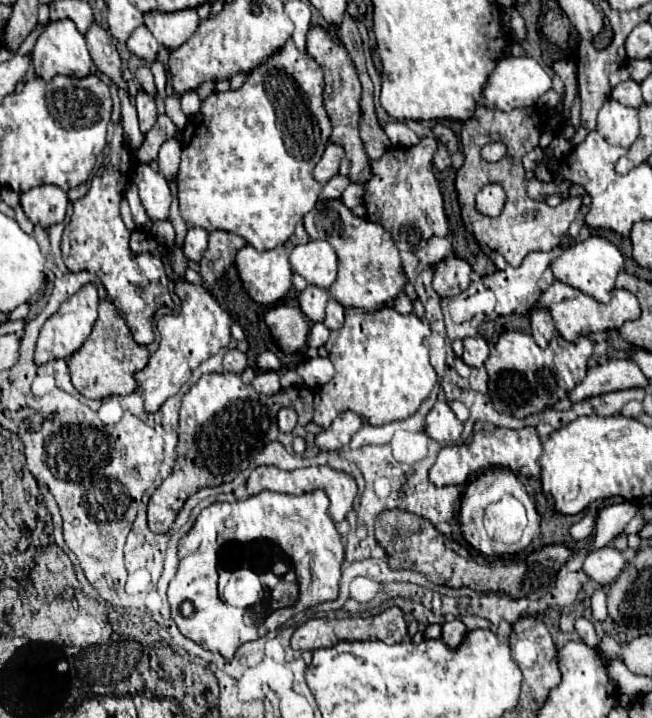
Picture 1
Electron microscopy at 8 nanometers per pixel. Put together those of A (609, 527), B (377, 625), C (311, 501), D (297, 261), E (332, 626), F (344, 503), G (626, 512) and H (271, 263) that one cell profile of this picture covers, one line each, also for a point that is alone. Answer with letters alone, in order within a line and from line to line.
A G
B E
C
D
F
H

